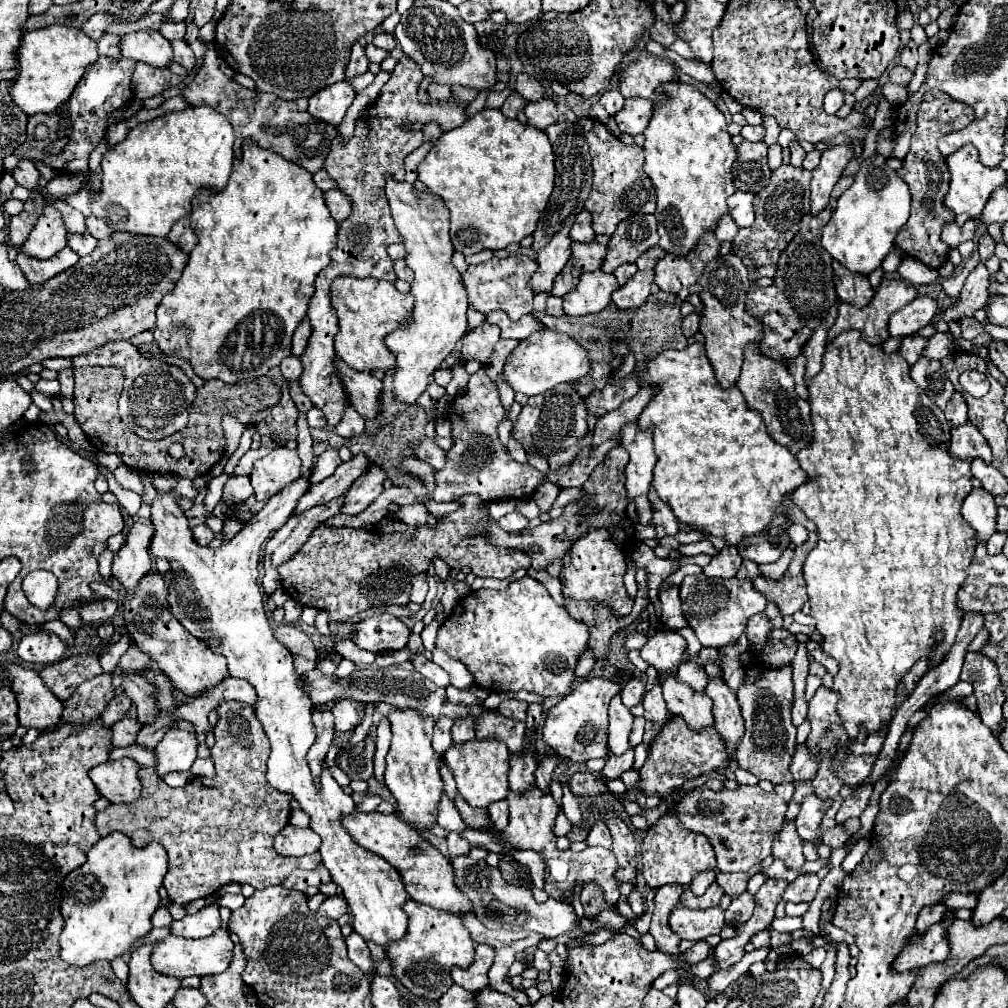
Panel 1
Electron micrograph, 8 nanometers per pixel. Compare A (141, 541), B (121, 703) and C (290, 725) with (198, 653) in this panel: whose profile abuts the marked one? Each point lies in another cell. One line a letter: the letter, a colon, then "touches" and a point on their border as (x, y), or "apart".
A: touches (138, 583)
B: apart
C: touches (191, 633)

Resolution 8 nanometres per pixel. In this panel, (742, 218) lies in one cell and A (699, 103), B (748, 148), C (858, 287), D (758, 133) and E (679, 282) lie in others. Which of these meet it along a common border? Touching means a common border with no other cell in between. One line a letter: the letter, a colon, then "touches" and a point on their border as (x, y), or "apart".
A: touches (726, 201)
B: touches (746, 191)
C: apart
D: apart
E: apart

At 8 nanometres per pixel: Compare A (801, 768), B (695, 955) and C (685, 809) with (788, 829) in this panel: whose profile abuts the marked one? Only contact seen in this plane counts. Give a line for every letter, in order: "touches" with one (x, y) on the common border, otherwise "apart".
A: apart
B: apart
C: touches (775, 836)

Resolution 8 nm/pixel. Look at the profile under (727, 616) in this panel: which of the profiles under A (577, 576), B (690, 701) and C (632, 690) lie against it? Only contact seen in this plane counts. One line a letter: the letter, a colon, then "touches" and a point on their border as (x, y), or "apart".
A: apart
B: apart
C: apart

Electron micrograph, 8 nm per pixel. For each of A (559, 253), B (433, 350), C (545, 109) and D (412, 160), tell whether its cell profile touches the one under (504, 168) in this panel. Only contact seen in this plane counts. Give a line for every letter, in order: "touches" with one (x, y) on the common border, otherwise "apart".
A: touches (554, 179)
B: touches (449, 215)
C: touches (536, 127)
D: touches (423, 160)

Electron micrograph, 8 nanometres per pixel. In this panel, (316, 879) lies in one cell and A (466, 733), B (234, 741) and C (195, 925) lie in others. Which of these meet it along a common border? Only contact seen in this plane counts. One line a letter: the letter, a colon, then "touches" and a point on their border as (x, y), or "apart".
A: apart
B: touches (301, 869)
C: apart

